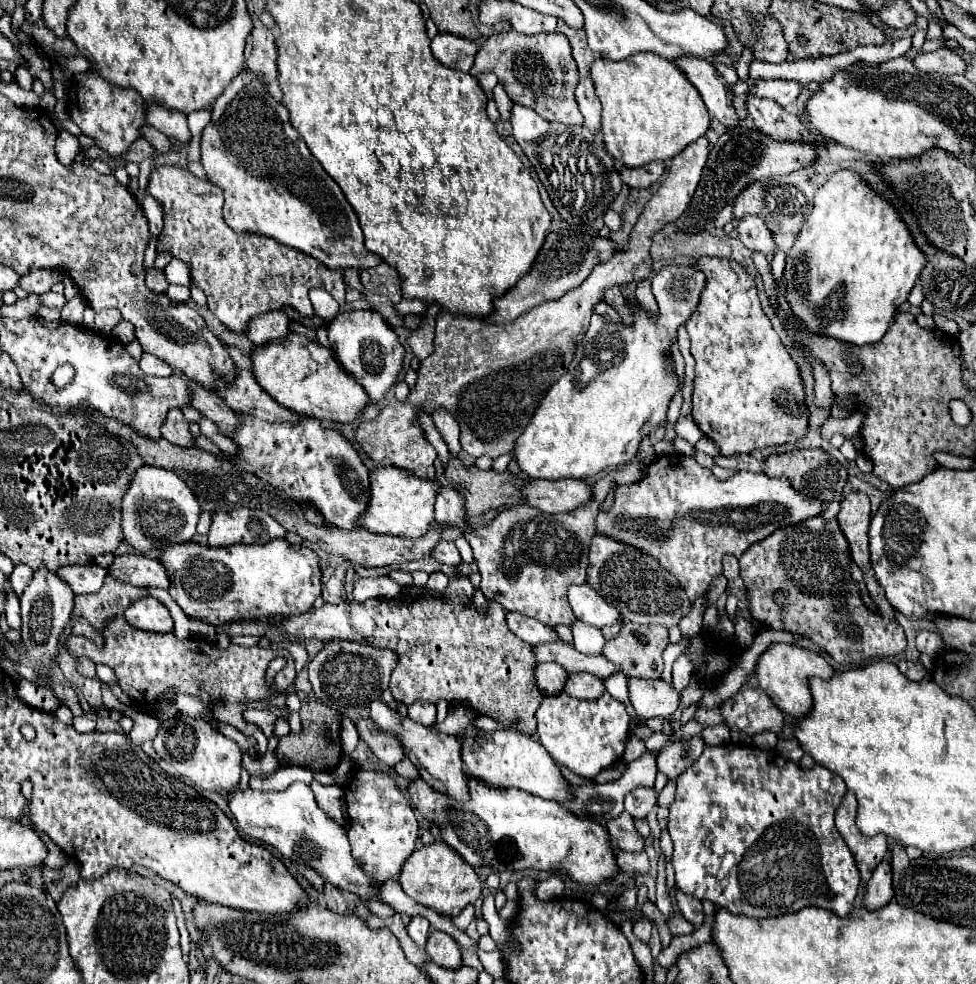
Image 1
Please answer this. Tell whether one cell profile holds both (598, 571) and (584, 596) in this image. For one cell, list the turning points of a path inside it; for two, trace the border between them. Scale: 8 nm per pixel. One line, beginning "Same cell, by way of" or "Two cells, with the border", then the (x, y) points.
Two cells, with the border (586, 583), (590, 585), (590, 587), (594, 589), (596, 593), (599, 593), (611, 606), (614, 606), (617, 609), (617, 612), (621, 615), (621, 620)

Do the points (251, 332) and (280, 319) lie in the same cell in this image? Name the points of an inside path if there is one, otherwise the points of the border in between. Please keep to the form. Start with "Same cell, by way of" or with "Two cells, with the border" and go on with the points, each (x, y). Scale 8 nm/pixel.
Same cell, by way of (266, 326)

